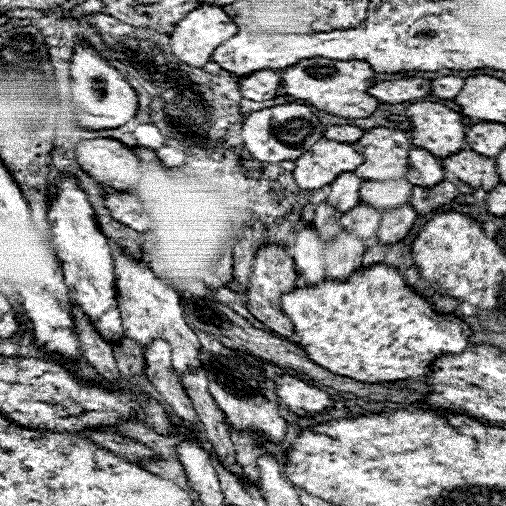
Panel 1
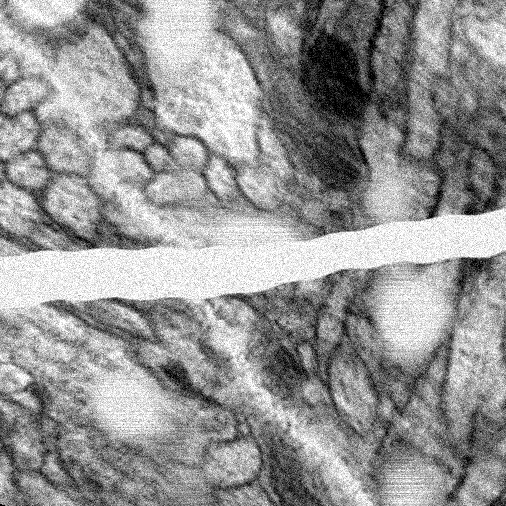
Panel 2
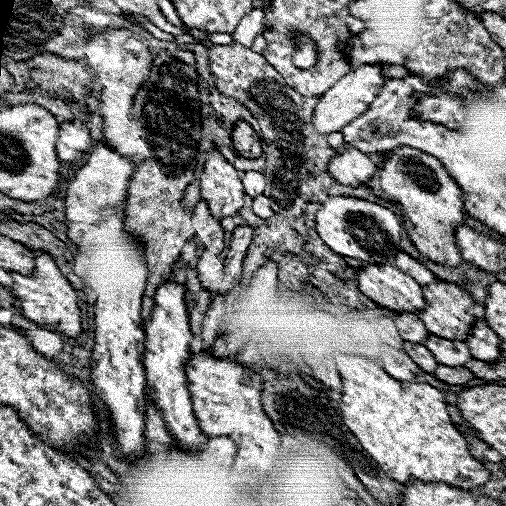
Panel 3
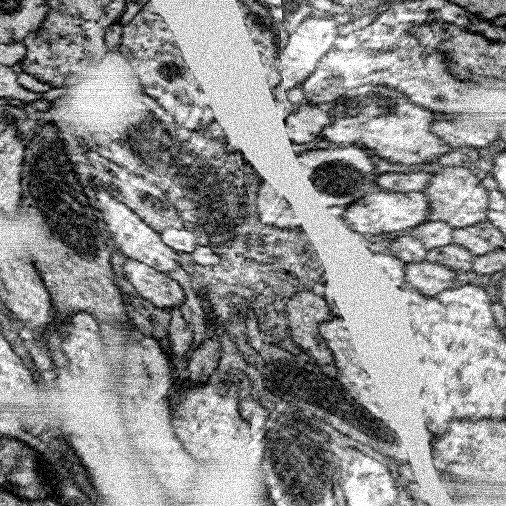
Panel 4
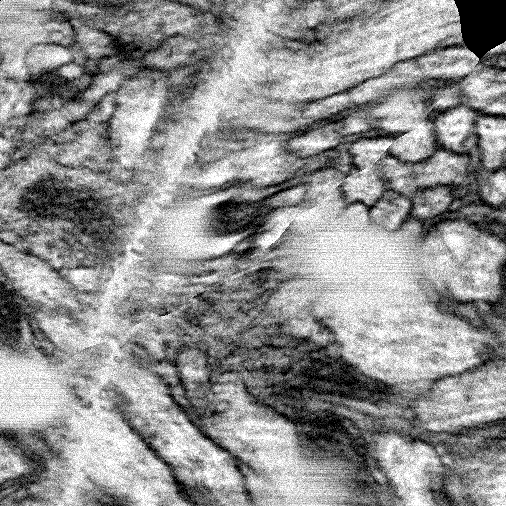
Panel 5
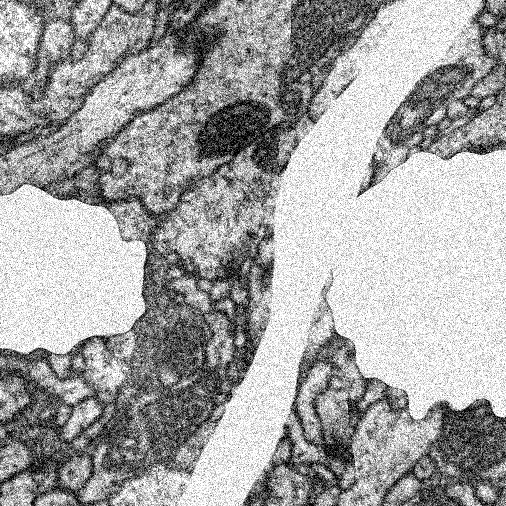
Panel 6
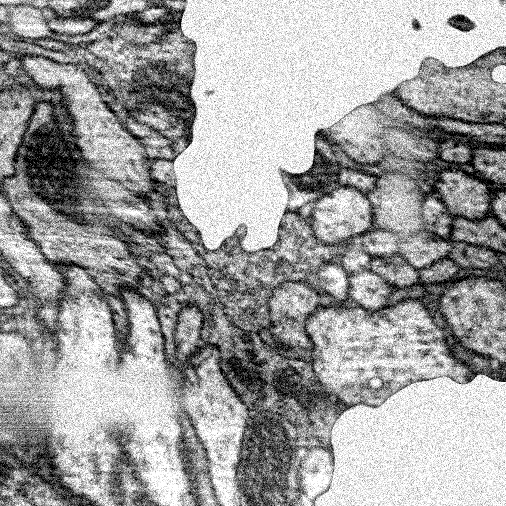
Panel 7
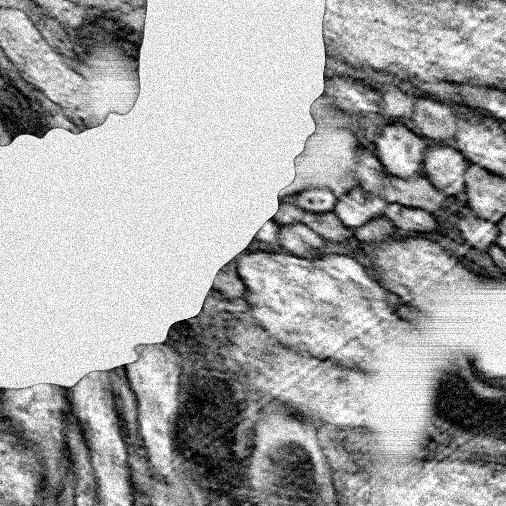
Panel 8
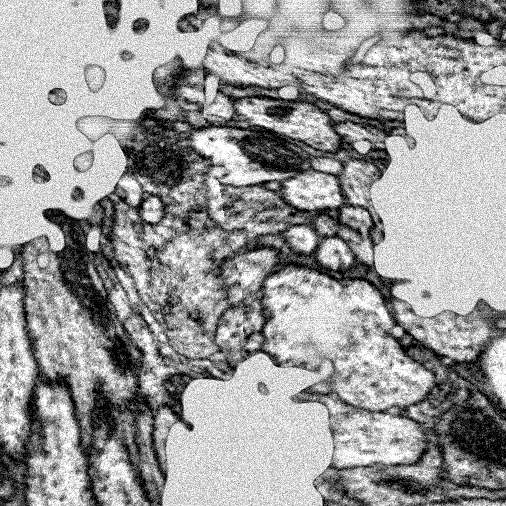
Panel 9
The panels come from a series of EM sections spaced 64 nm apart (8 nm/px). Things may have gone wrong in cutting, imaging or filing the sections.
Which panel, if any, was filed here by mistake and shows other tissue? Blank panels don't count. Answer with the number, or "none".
6

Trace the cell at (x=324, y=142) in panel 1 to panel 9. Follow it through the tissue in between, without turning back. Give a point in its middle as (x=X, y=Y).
(x=319, y=190)

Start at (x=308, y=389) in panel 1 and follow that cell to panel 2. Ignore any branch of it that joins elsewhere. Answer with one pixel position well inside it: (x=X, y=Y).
(x=286, y=19)

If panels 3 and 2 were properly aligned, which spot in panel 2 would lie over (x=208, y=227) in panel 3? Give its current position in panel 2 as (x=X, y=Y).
(x=366, y=357)

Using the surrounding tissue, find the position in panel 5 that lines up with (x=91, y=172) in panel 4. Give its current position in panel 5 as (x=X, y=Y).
(x=4, y=250)

